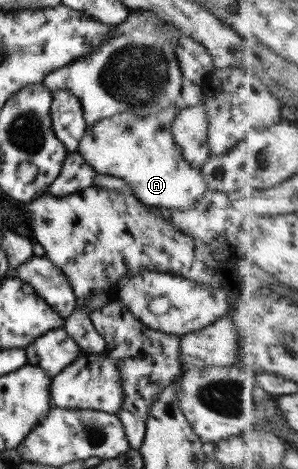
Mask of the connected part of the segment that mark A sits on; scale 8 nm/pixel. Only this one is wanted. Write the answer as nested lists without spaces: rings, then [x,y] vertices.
[[[174,103],[162,112],[136,117],[126,112],[106,113],[100,121],[88,125],[78,142],[77,152],[100,175],[124,180],[133,196],[147,207],[186,211],[203,196],[206,183],[198,167],[192,167],[181,156],[169,127],[180,113]]]

